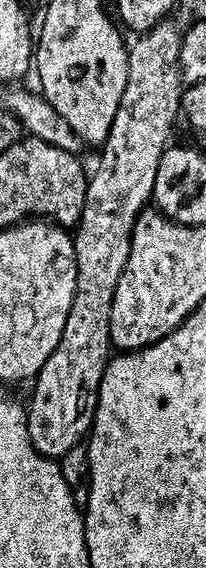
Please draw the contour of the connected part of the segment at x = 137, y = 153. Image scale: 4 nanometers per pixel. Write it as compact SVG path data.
M164 21L140 34L135 44L130 44L127 53L127 80L125 93L121 93L121 105L113 117L107 139L101 144L99 164L90 172L87 180L87 196L79 222L73 231L75 256L77 257L77 285L65 329L57 349L41 365L39 374L33 380L31 404L26 404L27 428L33 447L47 459L56 461L63 458L69 449L80 446L88 438L91 424L95 421L95 406L99 400L101 377L107 368L107 360L112 358L109 317L113 313L113 293L117 281L121 281L125 265L129 261L131 234L139 214L152 202L153 185L157 181L157 165L161 165L163 152L169 146L167 138L171 126L181 115L181 100L185 84L179 72L181 57L181 31L171 21Z

